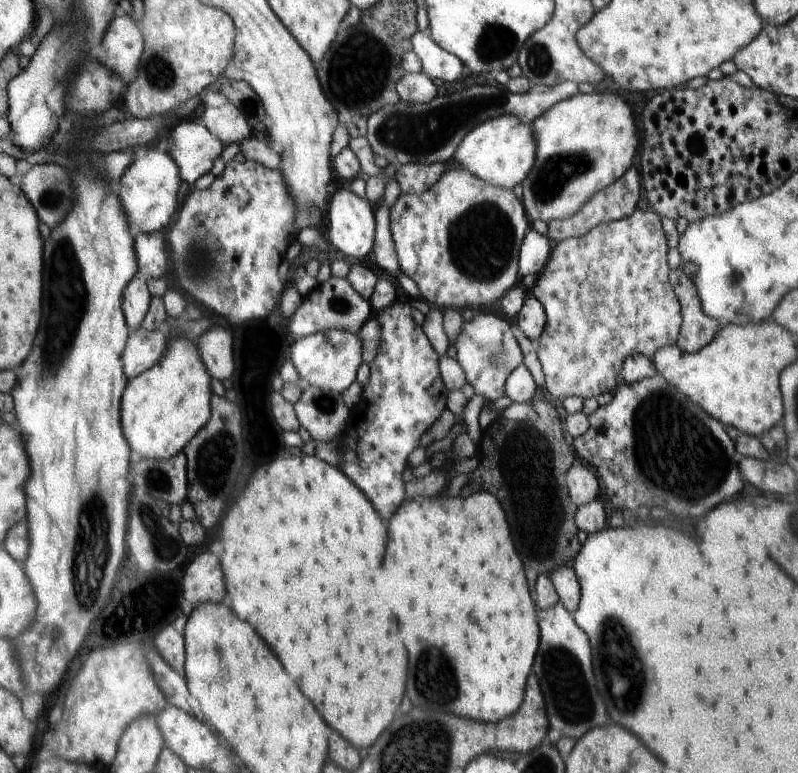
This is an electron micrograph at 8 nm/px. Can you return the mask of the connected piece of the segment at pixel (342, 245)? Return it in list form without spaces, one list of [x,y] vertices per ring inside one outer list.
[[[351,188],[339,189],[328,202],[330,208],[325,218],[325,234],[328,242],[342,254],[352,258],[364,258],[372,251],[375,237],[375,212],[372,211],[370,202],[356,195]]]

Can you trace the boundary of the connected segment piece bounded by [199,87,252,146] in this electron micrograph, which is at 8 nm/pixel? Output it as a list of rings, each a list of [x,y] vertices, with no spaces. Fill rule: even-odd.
[[[218,87],[208,88],[199,98],[200,102],[204,103],[202,124],[216,135],[224,146],[240,144],[252,137],[245,116],[220,92]]]

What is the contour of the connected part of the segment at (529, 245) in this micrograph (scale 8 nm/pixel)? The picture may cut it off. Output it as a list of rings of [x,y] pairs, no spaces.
[[[532,226],[526,231],[518,255],[518,276],[539,276],[548,262],[551,249],[548,236],[542,236]]]

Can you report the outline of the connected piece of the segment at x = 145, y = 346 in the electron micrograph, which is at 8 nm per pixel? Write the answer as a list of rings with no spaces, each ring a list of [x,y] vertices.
[[[138,328],[132,333],[123,356],[123,368],[127,377],[134,379],[158,363],[167,350],[167,334],[159,330]]]

